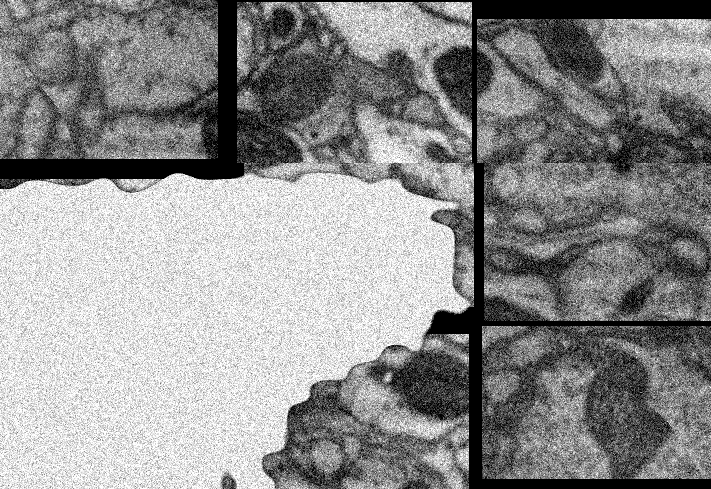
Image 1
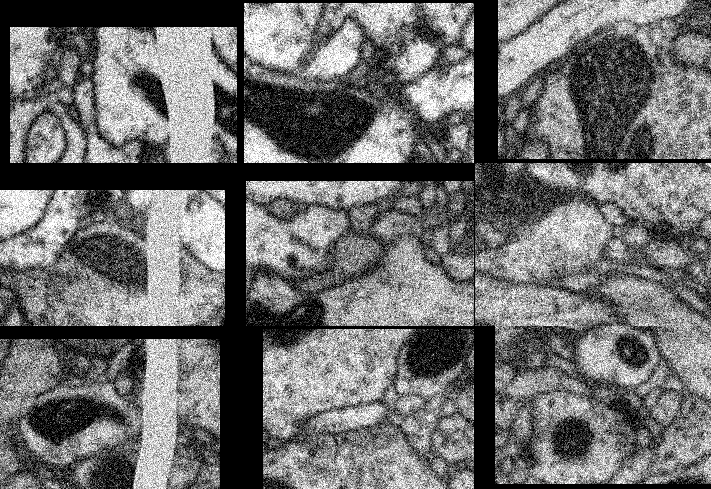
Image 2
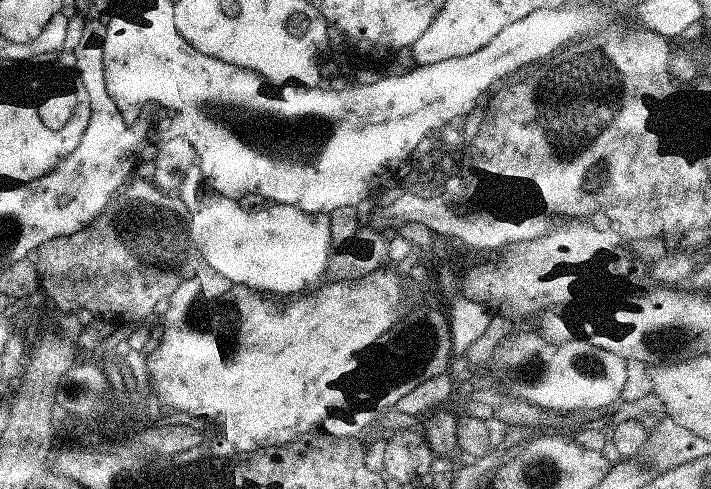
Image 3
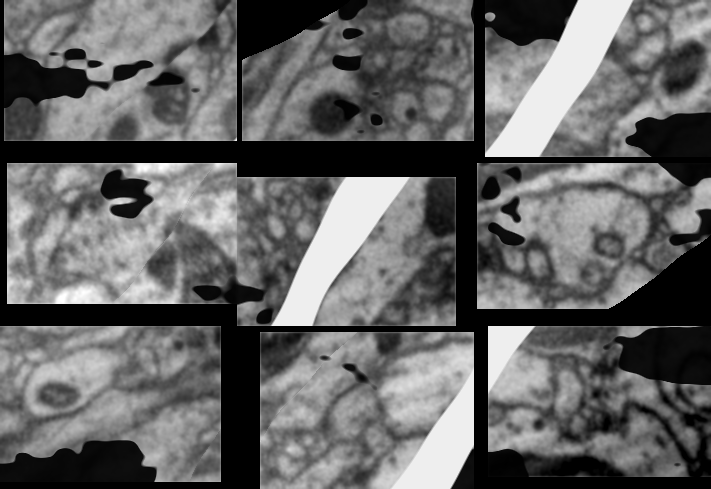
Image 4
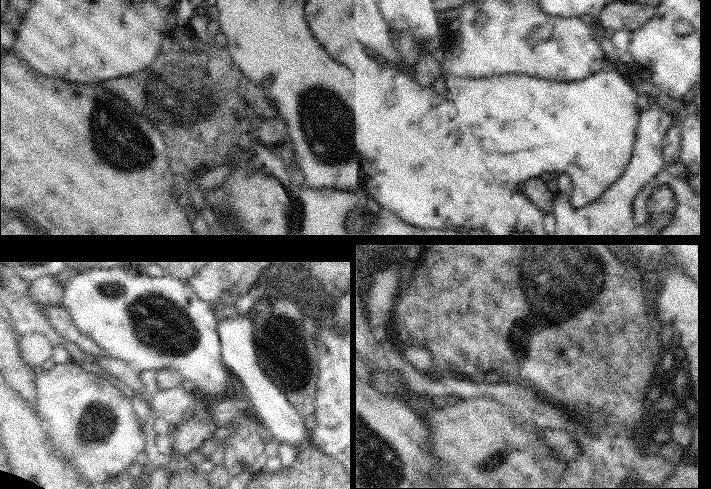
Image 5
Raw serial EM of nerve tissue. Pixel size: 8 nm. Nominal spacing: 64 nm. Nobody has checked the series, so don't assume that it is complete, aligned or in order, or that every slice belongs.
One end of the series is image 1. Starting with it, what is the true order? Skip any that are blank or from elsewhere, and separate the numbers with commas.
1, 5, 3, 4, 2

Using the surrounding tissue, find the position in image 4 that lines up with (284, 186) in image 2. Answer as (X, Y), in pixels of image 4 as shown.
(496, 434)

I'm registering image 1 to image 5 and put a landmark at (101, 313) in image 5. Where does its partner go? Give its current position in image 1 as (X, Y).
(376, 395)

